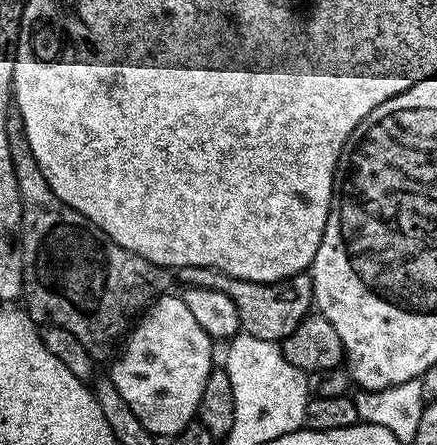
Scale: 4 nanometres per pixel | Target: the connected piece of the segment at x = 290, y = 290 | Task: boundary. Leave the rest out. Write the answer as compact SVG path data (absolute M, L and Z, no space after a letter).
M180 267L177 271L177 279L183 282L184 288L200 287L201 289L217 289L217 293L225 293L237 305L241 317L241 328L246 334L253 337L261 337L261 341L273 341L279 343L307 315L312 314L315 294L311 284L310 274L294 275L292 279L284 279L282 283L254 283L253 281L241 281L237 277L229 277L217 269L208 267Z

